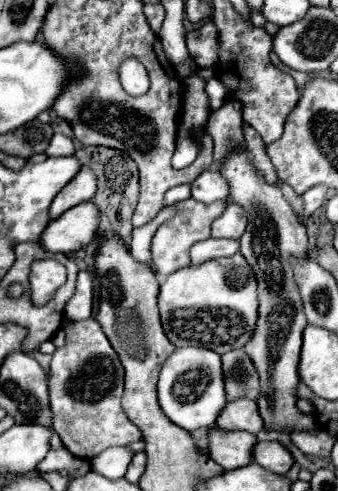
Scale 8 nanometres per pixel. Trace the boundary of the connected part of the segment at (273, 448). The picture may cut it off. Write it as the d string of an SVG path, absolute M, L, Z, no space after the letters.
M259 442L253 446L253 460L273 474L287 474L293 466L293 456L279 442Z

